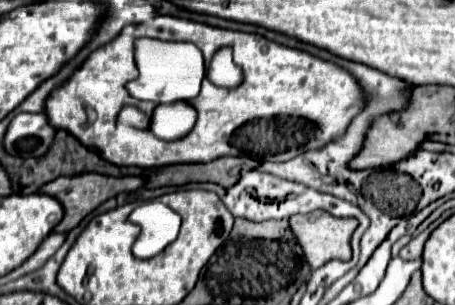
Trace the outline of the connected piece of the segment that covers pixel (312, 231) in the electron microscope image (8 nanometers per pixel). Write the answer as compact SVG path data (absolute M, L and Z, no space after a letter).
M314 210L310 214L296 214L290 216L288 226L292 234L296 236L298 244L304 250L304 258L310 264L310 268L318 268L330 260L350 260L350 236L358 226L356 218L334 218L332 214L326 214L324 210Z

